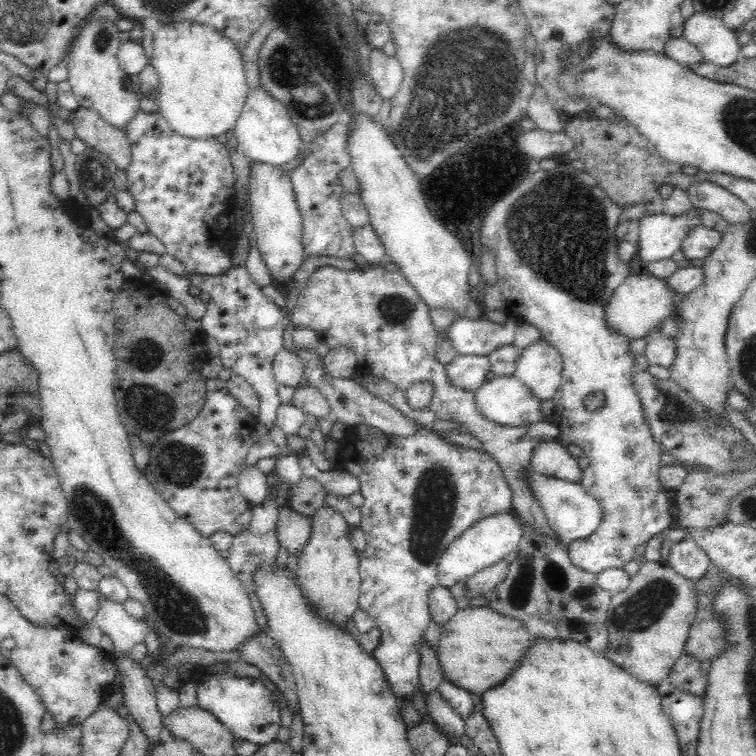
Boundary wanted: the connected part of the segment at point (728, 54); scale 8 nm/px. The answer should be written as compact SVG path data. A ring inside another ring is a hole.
M693 12L684 20L683 37L694 44L704 57L704 63L711 63L720 67L728 67L737 62L740 58L740 44L738 43L737 30L729 29L723 19L713 16L706 16L701 12Z

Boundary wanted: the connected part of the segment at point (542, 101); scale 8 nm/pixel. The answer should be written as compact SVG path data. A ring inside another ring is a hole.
M539 87L535 88L534 94L525 101L525 115L534 120L536 128L546 132L560 132L564 128L561 112L557 111L548 100L546 91Z

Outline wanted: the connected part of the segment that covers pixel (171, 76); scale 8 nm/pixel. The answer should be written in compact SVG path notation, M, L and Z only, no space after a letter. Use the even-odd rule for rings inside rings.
M173 20L160 23L153 32L153 57L151 66L159 76L160 94L156 98L159 111L168 121L172 131L192 139L217 137L234 128L249 91L244 76L244 62L240 47L228 39L222 31L196 23L196 21Z

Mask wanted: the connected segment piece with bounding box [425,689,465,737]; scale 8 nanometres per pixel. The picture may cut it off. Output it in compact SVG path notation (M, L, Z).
M437 689L427 692L425 700L427 712L436 726L441 726L444 734L462 736L465 734L465 720L442 698Z

